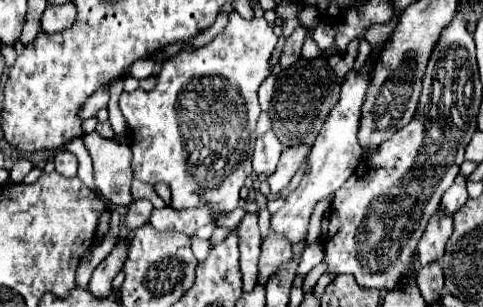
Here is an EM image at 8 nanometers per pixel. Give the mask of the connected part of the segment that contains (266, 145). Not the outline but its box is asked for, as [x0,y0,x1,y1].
[253,131,283,175]

